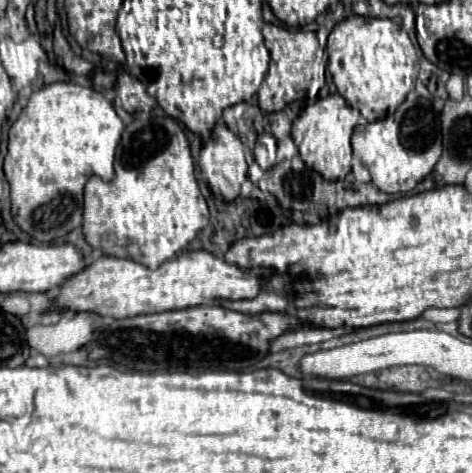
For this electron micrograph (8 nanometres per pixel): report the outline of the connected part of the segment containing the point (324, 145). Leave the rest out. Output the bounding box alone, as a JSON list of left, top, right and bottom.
[291,94,359,180]

